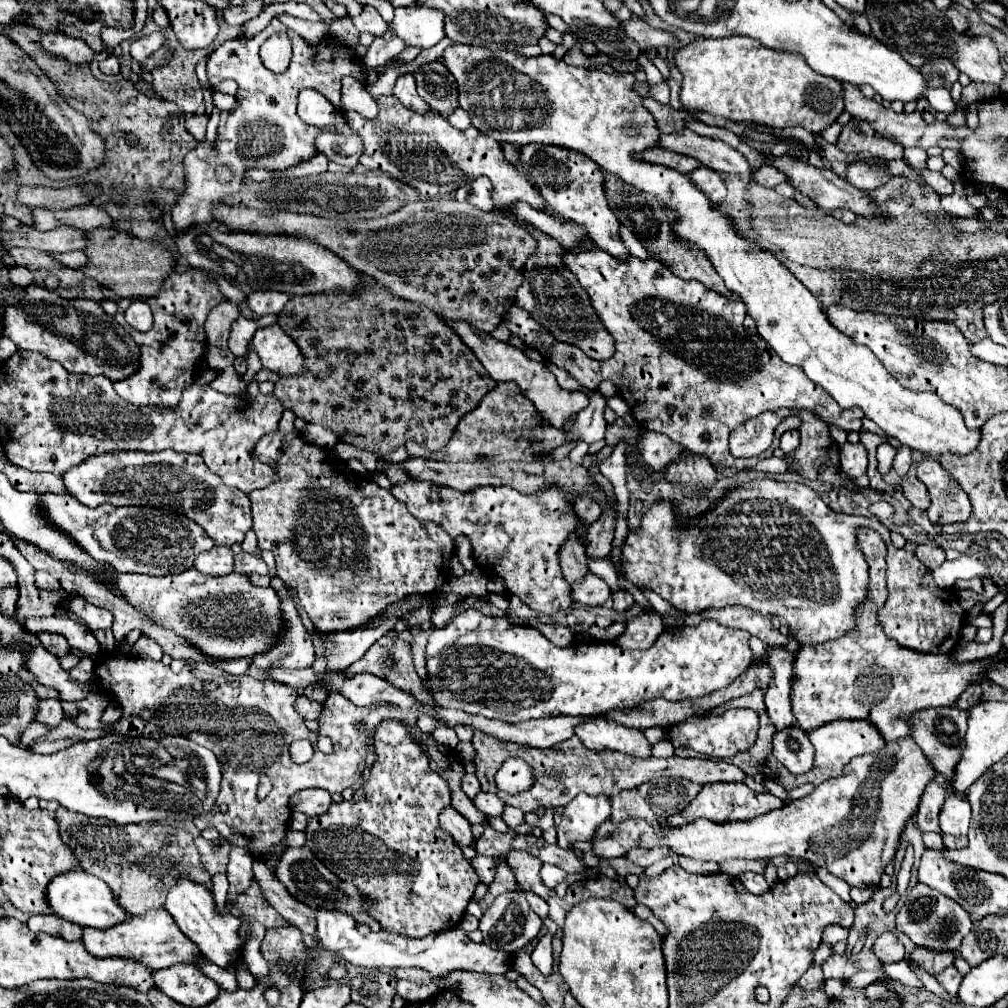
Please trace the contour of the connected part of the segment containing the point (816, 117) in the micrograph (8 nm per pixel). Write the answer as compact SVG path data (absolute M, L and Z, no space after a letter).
M731 36L719 40L695 38L693 42L675 50L673 58L683 74L681 102L689 112L703 110L733 122L755 122L779 130L801 126L815 134L831 126L843 112L843 86L839 80L819 76L805 64L803 56L791 52L775 52L763 46L759 40L751 40L749 36Z

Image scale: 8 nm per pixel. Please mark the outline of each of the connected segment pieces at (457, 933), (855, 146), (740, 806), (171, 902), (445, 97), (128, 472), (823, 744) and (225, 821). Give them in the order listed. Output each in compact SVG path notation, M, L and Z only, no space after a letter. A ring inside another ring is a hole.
M317 908L317 934L325 950L339 954L347 962L363 968L403 968L403 966L417 966L429 970L433 980L439 982L443 976L465 970L465 972L487 972L487 974L505 974L509 970L509 954L497 952L493 948L485 948L485 944L471 942L465 932L457 926L449 932L435 932L433 936L411 938L405 934L389 934L389 932L369 932L361 936L355 928L355 920L341 912L341 910L325 910ZM387 958L387 962L385 962Z
M855 118L843 126L841 136L837 138L837 148L847 154L869 152L869 154L885 158L885 160L903 158L903 148L897 142L875 132L869 122L855 120Z
M717 782L717 784L705 784L701 788L701 792L695 796L695 800L683 812L671 816L667 822L669 822L669 826L681 826L681 824L689 824L691 820L699 820L699 818L709 818L713 822L751 820L751 818L757 818L757 816L771 812L775 808L781 808L781 806L783 806L781 798L775 798L771 794L757 794L743 782Z
M187 874L177 876L177 880L173 882L169 894L167 894L167 904L165 910L173 916L175 924L179 926L179 930L199 946L201 954L221 966L221 968L233 968L239 962L241 950L243 950L243 938L239 936L239 928L241 928L241 920L235 918L233 914L221 914L217 910L213 892L209 888L205 888L203 884L193 882Z
M429 62L415 70L415 84L417 92L423 100L431 104L435 112L441 116L451 114L459 102L457 102L457 84L451 76L451 72L441 62Z
M161 450L161 452L103 452L101 456L89 456L81 464L69 468L63 474L65 490L89 508L97 508L101 504L111 506L151 506L163 508L171 512L179 512L191 520L195 520L207 536L215 542L215 546L233 546L241 544L245 534L251 530L251 504L247 494L237 492L237 488L229 488L217 480L205 466L203 458L197 454L181 454L175 450Z
M835 720L833 724L825 724L821 728L809 732L809 740L815 746L815 766L813 766L813 772L807 772L803 776L795 776L795 786L805 784L805 782L819 786L827 778L841 776L843 766L851 758L861 756L861 754L871 754L885 744L883 736L879 734L879 730L869 720Z
M105 650L99 658L101 668L101 690L105 694L115 696L115 700L123 714L121 718L127 716L139 716L145 722L145 730L143 736L145 738L163 738L163 736L183 736L183 738L193 738L197 744L207 746L219 760L219 764L223 762L223 768L227 768L227 782L221 782L221 792L217 796L215 806L211 808L209 814L199 816L197 822L201 820L201 828L217 828L221 838L231 842L233 846L241 846L245 848L253 858L261 858L271 874L275 874L275 868L283 856L283 852L287 850L285 846L285 834L289 830L289 798L305 788L323 788L331 794L335 792L343 792L345 788L353 786L353 782L357 780L357 776L361 774L361 768L365 768L365 758L373 758L373 752L367 744L367 740L359 740L359 742L345 742L345 738L337 738L337 744L333 748L331 754L325 754L317 748L317 736L315 732L311 732L305 726L305 720L295 712L293 704L297 698L297 690L293 690L287 684L277 684L273 680L259 680L259 678L251 678L251 676L233 676L233 678L225 678L223 684L219 684L213 692L205 692L203 690L203 680L199 680L197 676L193 676L191 668L185 666L179 674L175 674L169 666L165 666L161 661L139 658L139 656L119 656L117 652ZM299 738L309 738L309 742L313 744L313 758L305 764L295 764L289 758L289 746L291 742L299 740ZM261 774L267 774L273 782L273 790L269 792L269 796L265 800L257 800L257 786L261 782ZM219 804L227 804L229 810L225 814L219 812ZM277 850L277 856L269 858L269 852Z

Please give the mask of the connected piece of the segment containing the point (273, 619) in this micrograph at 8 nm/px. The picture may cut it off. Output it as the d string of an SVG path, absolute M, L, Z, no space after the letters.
M191 568L177 576L149 578L129 576L109 570L117 578L117 588L125 588L125 602L159 626L173 630L177 636L191 640L203 654L211 658L245 658L265 650L273 628L277 628L277 594L269 588L253 588L245 576L231 572L229 576L205 576Z

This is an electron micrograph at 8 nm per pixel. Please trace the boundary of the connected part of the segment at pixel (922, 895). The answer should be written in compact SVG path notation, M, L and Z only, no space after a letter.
M915 884L897 914L897 930L907 934L915 946L929 948L935 952L957 952L961 940L971 930L969 912L963 910L955 900L943 896L941 892L929 888L927 884Z

